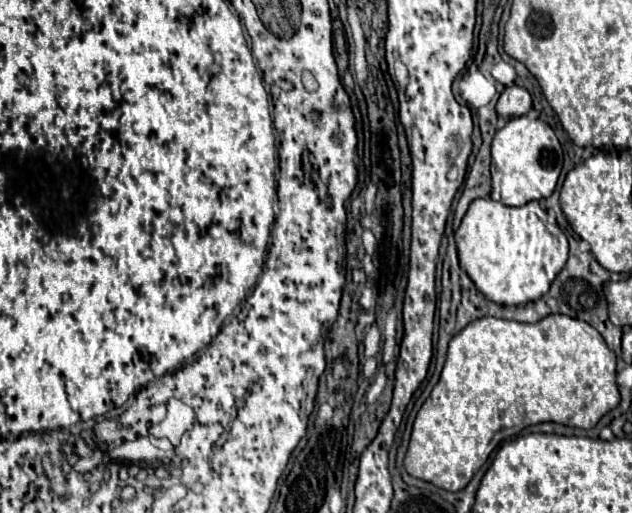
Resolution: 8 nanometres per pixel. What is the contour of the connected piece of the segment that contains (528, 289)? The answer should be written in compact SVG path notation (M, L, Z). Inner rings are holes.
M475 199L463 217L461 227L455 231L455 241L461 269L465 269L475 287L487 299L499 305L521 305L543 297L549 291L553 279L565 267L569 253L565 233L559 229L557 223L549 223L547 213L541 209L537 201L529 201L523 207L507 207L493 199Z

